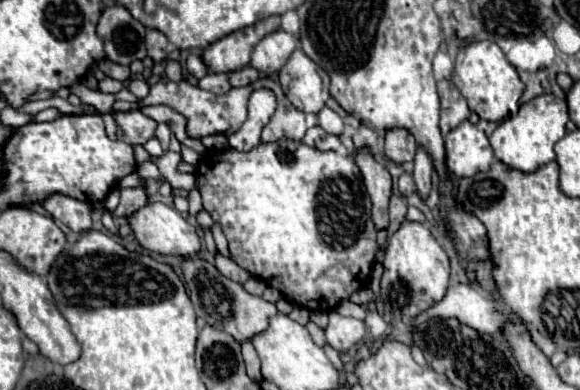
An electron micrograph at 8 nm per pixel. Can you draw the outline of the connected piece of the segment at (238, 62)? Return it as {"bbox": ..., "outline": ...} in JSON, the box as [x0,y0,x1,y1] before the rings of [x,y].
{"bbox":[202,17,280,73],"outline":[[[266,17],[256,21],[250,27],[238,29],[208,47],[202,49],[202,61],[204,65],[214,73],[234,73],[250,65],[250,53],[254,45],[268,33],[276,31],[280,27],[280,17]]]}

